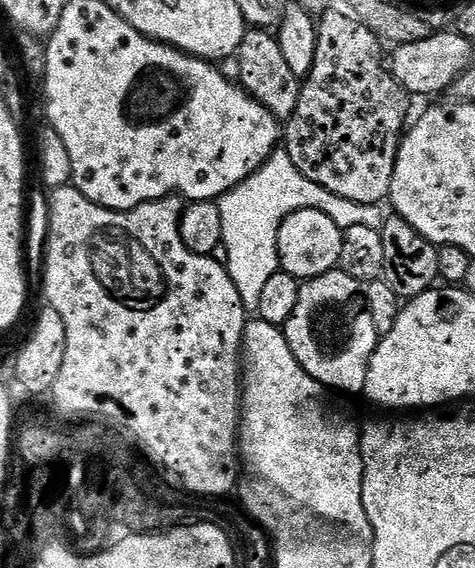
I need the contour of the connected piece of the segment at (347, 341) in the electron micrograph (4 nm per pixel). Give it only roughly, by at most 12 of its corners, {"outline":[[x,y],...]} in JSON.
{"outline":[[303,281],[282,331],[329,390],[363,393],[378,337],[362,286]]}

